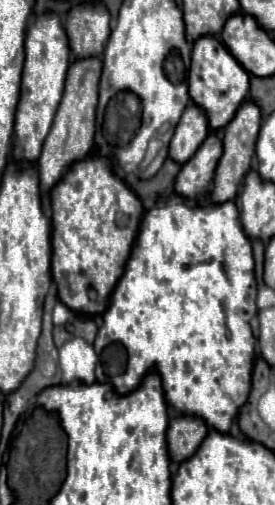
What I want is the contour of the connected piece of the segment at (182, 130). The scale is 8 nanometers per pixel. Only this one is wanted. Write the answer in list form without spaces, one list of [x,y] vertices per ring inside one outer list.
[[[188,104],[170,140],[170,152],[168,152],[170,158],[176,164],[188,162],[188,158],[196,154],[196,150],[202,146],[208,134],[210,134],[210,126],[204,110],[198,108],[196,104]]]

